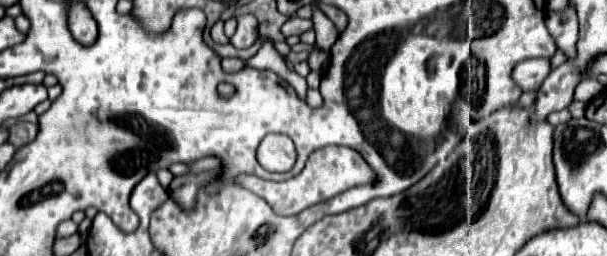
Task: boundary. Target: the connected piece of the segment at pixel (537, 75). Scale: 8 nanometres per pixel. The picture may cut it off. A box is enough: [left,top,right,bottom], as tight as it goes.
[513,57,551,91]

